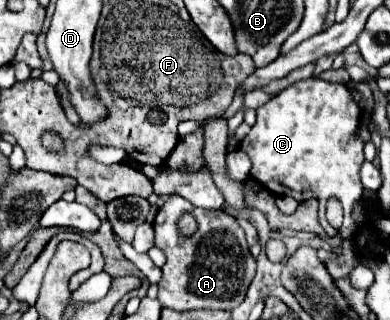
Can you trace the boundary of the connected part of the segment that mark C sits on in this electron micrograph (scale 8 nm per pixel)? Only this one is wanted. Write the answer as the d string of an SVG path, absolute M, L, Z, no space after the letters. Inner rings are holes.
M310 77L304 81L298 81L272 97L266 105L262 105L256 113L256 123L250 129L248 137L242 141L242 153L246 153L252 161L250 179L264 185L268 191L278 195L294 197L296 201L306 199L318 199L322 209L322 229L328 237L340 235L342 239L352 239L356 235L356 221L352 221L352 209L356 207L356 201L362 199L362 181L360 181L360 167L364 163L362 147L364 143L354 137L354 131L360 123L360 107L352 99L350 91L342 83L328 83L318 77ZM330 197L336 197L344 207L344 223L340 229L334 229L326 221L326 201Z

